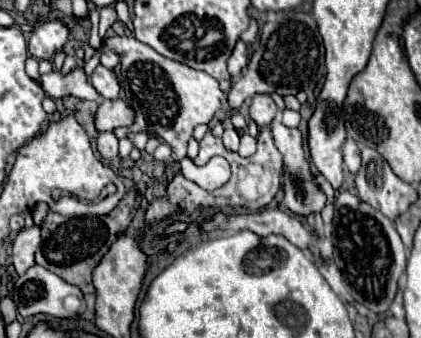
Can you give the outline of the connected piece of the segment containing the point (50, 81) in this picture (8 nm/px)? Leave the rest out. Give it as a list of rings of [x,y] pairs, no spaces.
[[[77,67],[69,73],[61,73],[61,71],[45,73],[45,75],[39,77],[39,83],[51,99],[77,97],[77,99],[87,99],[87,101],[101,103],[101,95],[89,83],[89,77],[81,67]]]

